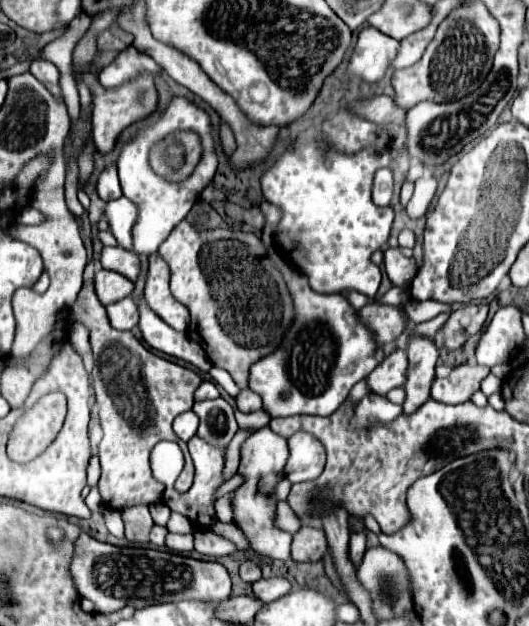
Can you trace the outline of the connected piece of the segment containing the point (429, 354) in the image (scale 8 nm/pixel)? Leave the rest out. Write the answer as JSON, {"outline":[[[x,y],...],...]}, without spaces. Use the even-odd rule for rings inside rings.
{"outline":[[[414,337],[408,343],[408,377],[404,383],[406,399],[404,413],[414,413],[430,397],[430,385],[434,381],[434,367],[438,361],[438,347],[430,339]]]}

